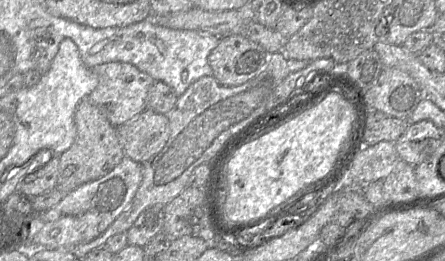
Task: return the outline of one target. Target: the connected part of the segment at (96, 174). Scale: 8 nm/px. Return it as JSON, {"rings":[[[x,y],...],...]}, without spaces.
{"rings":[[[88,99],[81,100],[74,113],[76,137],[69,149],[58,156],[59,168],[55,189],[69,193],[78,186],[98,179],[124,158],[124,151],[120,144],[117,127],[113,126],[103,112]]]}

